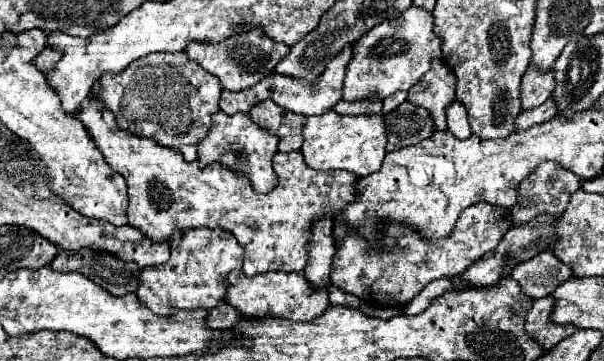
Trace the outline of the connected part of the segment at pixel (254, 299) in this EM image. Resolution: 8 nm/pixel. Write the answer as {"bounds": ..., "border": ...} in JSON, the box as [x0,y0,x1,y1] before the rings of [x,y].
{"bounds":[226,271,330,321],"border":[[[242,271],[230,273],[228,281],[228,295],[226,303],[236,307],[240,313],[248,317],[284,317],[290,321],[310,321],[320,317],[330,301],[328,301],[328,287],[314,289],[310,281],[302,273],[286,273],[286,271],[268,271],[254,277],[246,277]]]}

